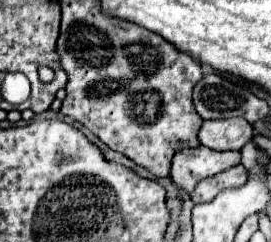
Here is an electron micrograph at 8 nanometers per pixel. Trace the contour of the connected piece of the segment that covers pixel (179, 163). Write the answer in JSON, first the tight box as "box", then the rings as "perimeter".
{"box":[171,147,241,193],"perimeter":[[[207,147],[197,149],[181,149],[173,157],[171,165],[171,179],[187,193],[193,191],[197,181],[205,177],[213,177],[229,167],[241,163],[239,151],[211,151]]]}

